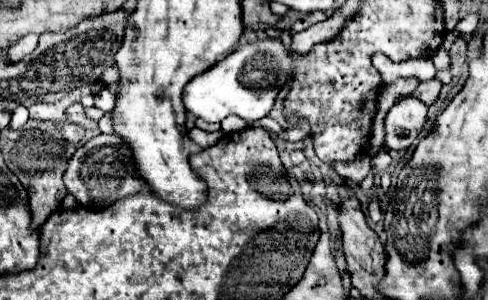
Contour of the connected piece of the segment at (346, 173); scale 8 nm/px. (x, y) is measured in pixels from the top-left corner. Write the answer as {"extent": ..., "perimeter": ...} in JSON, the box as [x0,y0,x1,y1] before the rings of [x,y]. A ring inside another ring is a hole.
{"extent":[333,153,371,183],"perimeter":[[[359,153],[359,157],[355,157],[355,159],[349,161],[349,163],[341,163],[341,161],[333,163],[333,169],[335,169],[343,179],[353,181],[353,183],[361,183],[361,181],[365,179],[369,167],[371,167],[371,157],[369,157],[367,153]]]}

